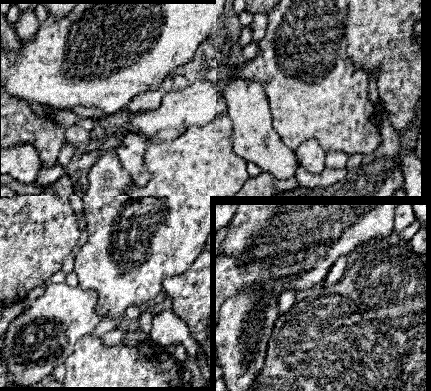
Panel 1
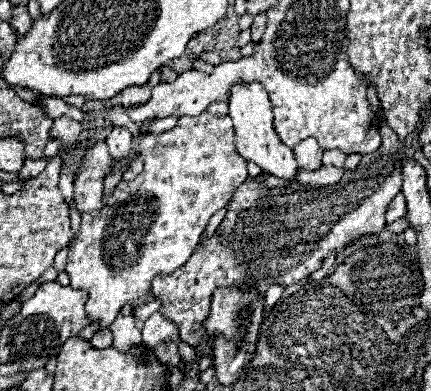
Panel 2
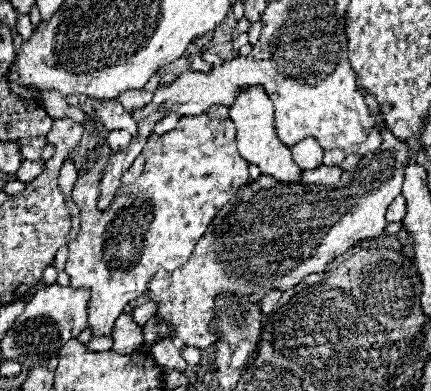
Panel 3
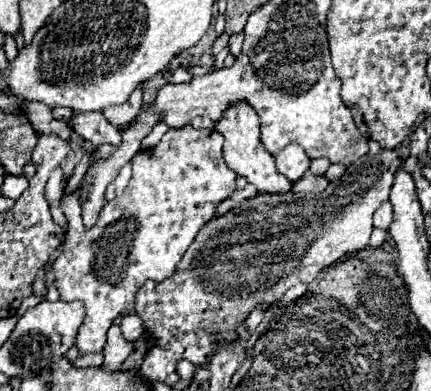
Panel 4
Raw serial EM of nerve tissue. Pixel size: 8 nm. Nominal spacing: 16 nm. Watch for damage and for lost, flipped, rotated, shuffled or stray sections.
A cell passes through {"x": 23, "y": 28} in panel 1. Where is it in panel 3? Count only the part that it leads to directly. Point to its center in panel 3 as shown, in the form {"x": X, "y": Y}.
{"x": 23, "y": 20}

